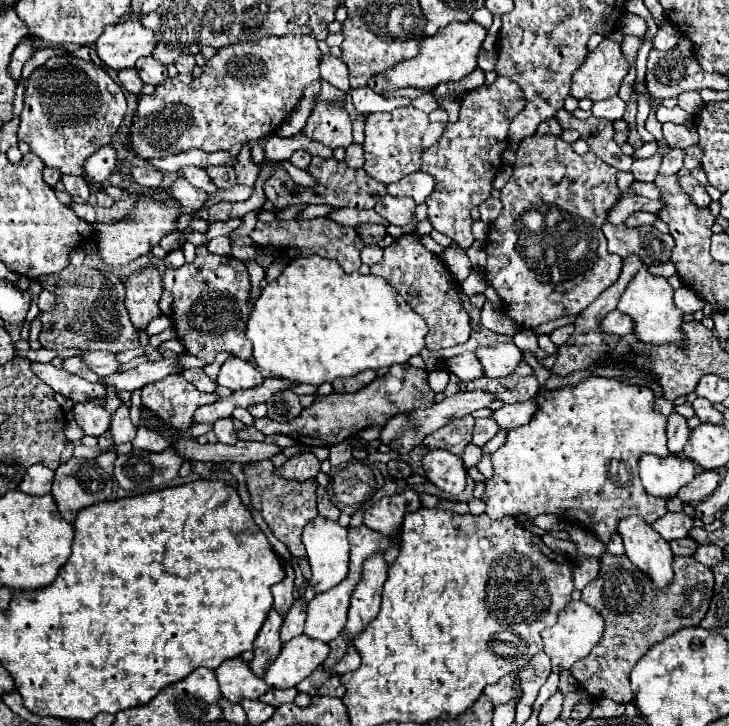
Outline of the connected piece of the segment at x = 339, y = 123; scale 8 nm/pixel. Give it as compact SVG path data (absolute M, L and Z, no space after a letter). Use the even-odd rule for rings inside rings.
M318 104L302 128L302 134L332 150L340 146L348 148L352 144L352 122L342 104Z

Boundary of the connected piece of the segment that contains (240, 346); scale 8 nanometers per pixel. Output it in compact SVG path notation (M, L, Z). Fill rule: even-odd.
M206 244L196 248L196 258L180 268L166 268L164 290L172 292L172 328L186 352L212 364L220 352L242 360L252 358L252 344L246 338L246 322L254 310L250 300L250 274L244 262L234 256L208 252Z

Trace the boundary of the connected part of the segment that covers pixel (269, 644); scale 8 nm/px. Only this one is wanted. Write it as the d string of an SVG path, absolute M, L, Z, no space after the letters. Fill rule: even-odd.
M272 610L268 614L268 620L264 622L264 626L260 628L256 640L254 640L254 658L250 662L250 670L254 672L254 676L258 678L264 678L266 674L266 668L274 662L274 658L278 658L280 654L280 638L278 638L278 632L280 632L280 626L282 626L284 618Z

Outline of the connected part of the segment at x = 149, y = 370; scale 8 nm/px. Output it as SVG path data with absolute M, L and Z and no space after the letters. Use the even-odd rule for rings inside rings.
M164 358L160 362L146 362L146 364L140 364L132 370L126 370L126 372L114 372L110 376L104 376L100 378L100 382L104 386L114 386L116 392L122 392L122 390L130 390L134 392L136 388L144 388L146 384L150 382L156 382L156 380L162 380L166 378L168 374L176 372L178 368L182 368L178 364L178 360L170 360L170 358Z

